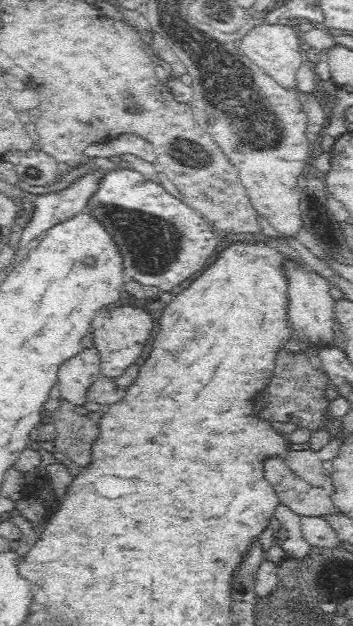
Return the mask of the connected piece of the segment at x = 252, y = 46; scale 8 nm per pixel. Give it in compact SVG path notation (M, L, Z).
M285 23L263 24L254 27L246 35L238 38L237 47L243 57L247 56L252 63L257 64L275 82L283 85L283 87L291 88L291 90L297 90L298 85L297 81L295 81L295 76L304 63L299 40L299 32Z

